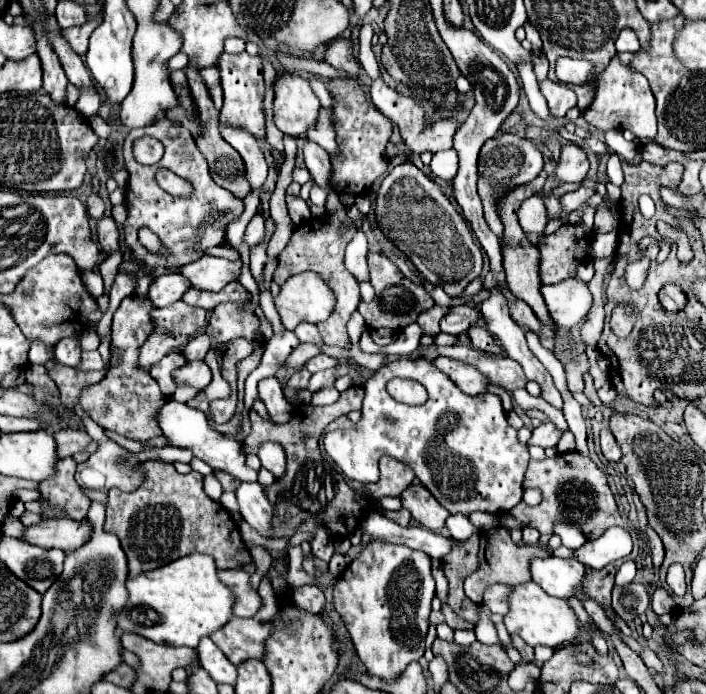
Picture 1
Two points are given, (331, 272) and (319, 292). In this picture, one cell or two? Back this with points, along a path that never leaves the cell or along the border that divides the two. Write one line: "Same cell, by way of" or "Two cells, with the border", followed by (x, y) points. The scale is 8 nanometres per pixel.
Two cells, with the border (296, 274), (307, 271), (315, 272), (333, 290), (336, 299), (333, 312), (325, 322), (320, 322), (317, 325)

